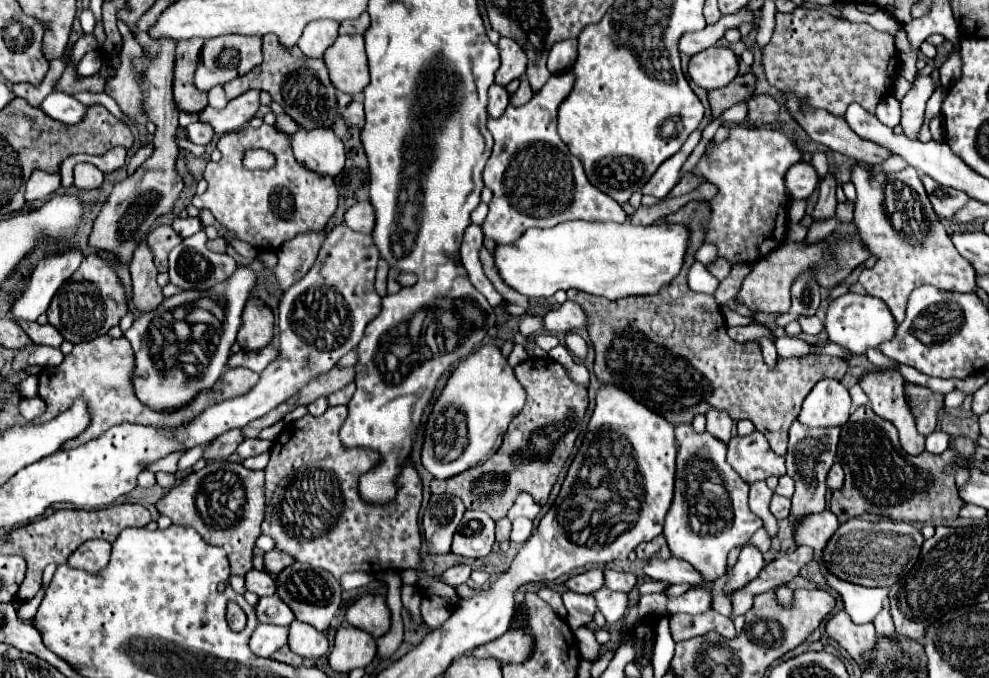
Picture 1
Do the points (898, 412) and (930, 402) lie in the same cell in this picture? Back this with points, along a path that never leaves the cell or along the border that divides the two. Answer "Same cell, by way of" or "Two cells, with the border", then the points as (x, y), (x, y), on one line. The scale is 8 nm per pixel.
Two cells, with the border (904, 381), (904, 395), (906, 396), (906, 401), (910, 407), (911, 414), (913, 414), (914, 416), (917, 430), (922, 435), (926, 435)

